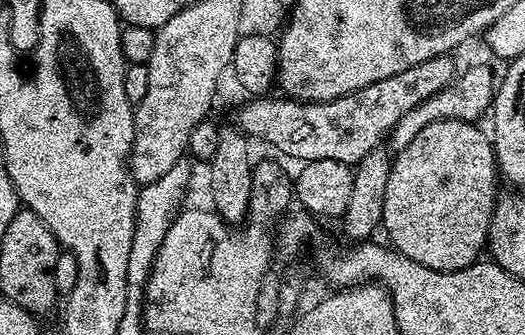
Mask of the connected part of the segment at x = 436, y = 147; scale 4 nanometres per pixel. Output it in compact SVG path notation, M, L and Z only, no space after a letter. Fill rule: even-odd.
M437 119L423 129L419 129L419 133L415 133L415 137L411 141L411 145L407 145L407 149L398 151L392 156L389 165L389 176L387 177L387 193L383 197L381 227L383 231L389 234L390 240L388 239L388 242L393 250L399 252L403 257L411 257L411 261L419 261L419 265L427 265L427 269L435 269L436 271L467 269L472 263L478 262L486 250L489 226L491 225L491 217L493 216L493 206L496 205L499 198L499 190L497 191L499 172L497 170L497 157L493 153L490 136L486 132L484 135L477 126L476 122L468 123L467 121L459 121L458 119Z

